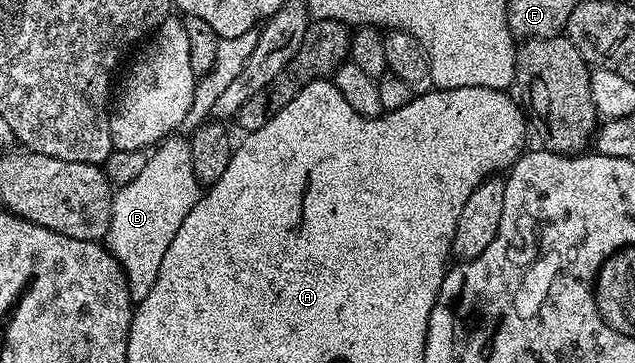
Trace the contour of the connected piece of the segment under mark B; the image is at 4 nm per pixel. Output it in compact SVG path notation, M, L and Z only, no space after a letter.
M166 138L156 145L142 173L120 185L113 194L111 226L104 243L125 272L129 297L135 302L151 294L151 286L159 278L163 254L167 254L167 246L171 246L179 226L183 226L183 218L191 214L191 206L195 206L199 195L190 141L173 139L177 138Z

